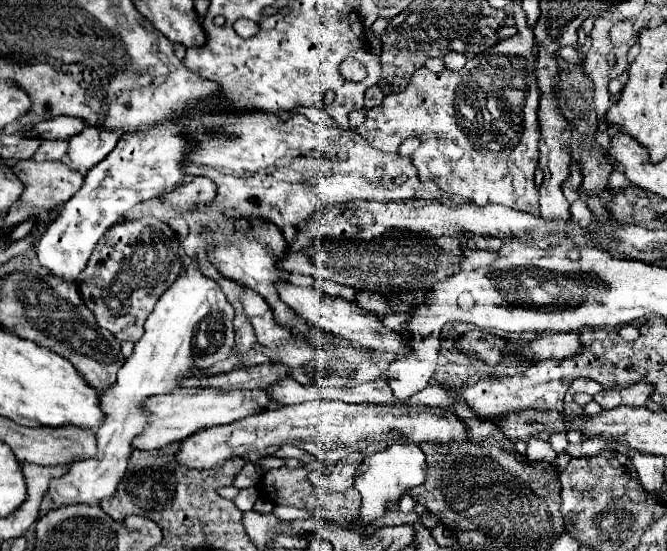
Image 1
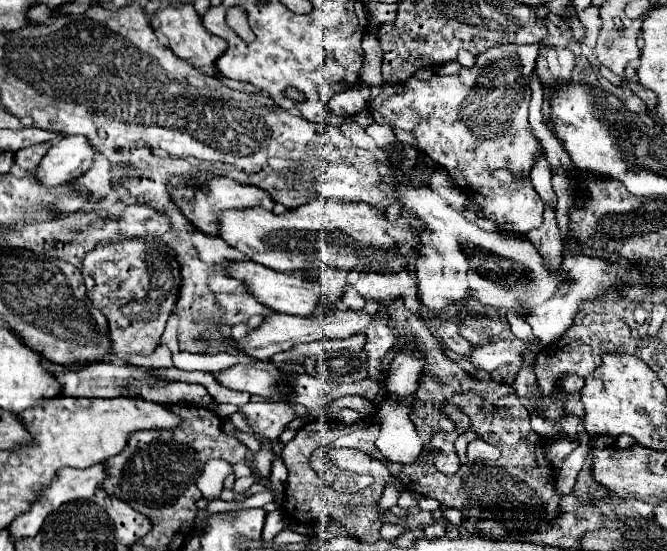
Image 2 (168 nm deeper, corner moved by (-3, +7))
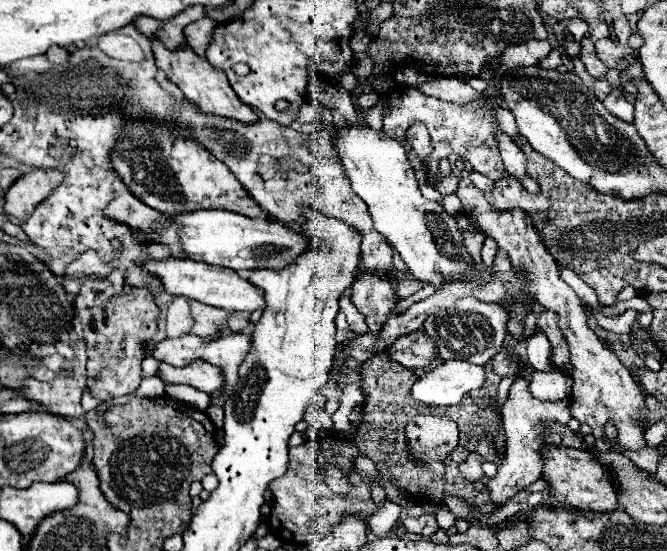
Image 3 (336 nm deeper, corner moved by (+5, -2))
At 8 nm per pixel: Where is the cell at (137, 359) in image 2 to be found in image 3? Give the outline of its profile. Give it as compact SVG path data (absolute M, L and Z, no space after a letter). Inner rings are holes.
M165 383L165 395L177 402L183 403L192 409L206 411L210 407L210 397L208 393L202 393L198 389L192 389L188 385L174 385Z

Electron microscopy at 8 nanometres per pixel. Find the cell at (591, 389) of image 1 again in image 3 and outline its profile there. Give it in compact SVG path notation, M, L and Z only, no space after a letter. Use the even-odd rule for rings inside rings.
M534 371L528 389L540 401L568 401L572 379L568 379L568 373L562 371Z

